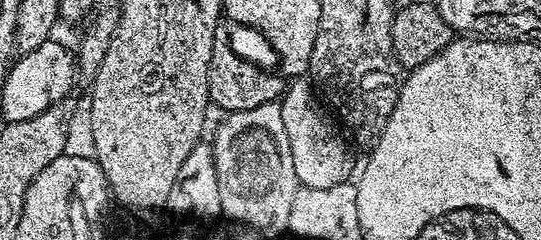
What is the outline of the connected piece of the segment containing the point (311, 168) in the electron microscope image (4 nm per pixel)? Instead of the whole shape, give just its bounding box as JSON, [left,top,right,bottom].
[280,77,351,190]

